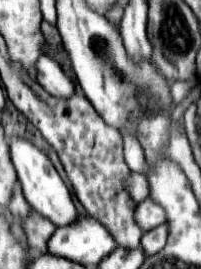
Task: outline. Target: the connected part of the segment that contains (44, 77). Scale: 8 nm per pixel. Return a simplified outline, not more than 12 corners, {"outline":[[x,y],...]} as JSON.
{"outline":[[49,56],[37,62],[37,80],[55,98],[75,94],[73,78]]}

